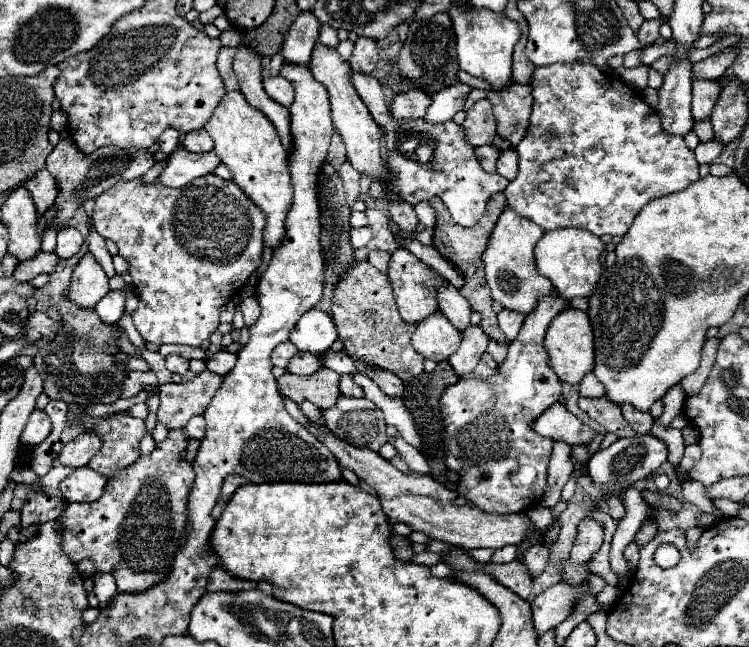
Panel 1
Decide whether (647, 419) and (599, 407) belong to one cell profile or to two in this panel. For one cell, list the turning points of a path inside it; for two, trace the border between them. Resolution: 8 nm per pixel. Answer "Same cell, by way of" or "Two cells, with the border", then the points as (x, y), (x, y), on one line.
Two cells, with the border (620, 405), (621, 412), (623, 413), (625, 420), (629, 422), (631, 428), (633, 428), (636, 434)

